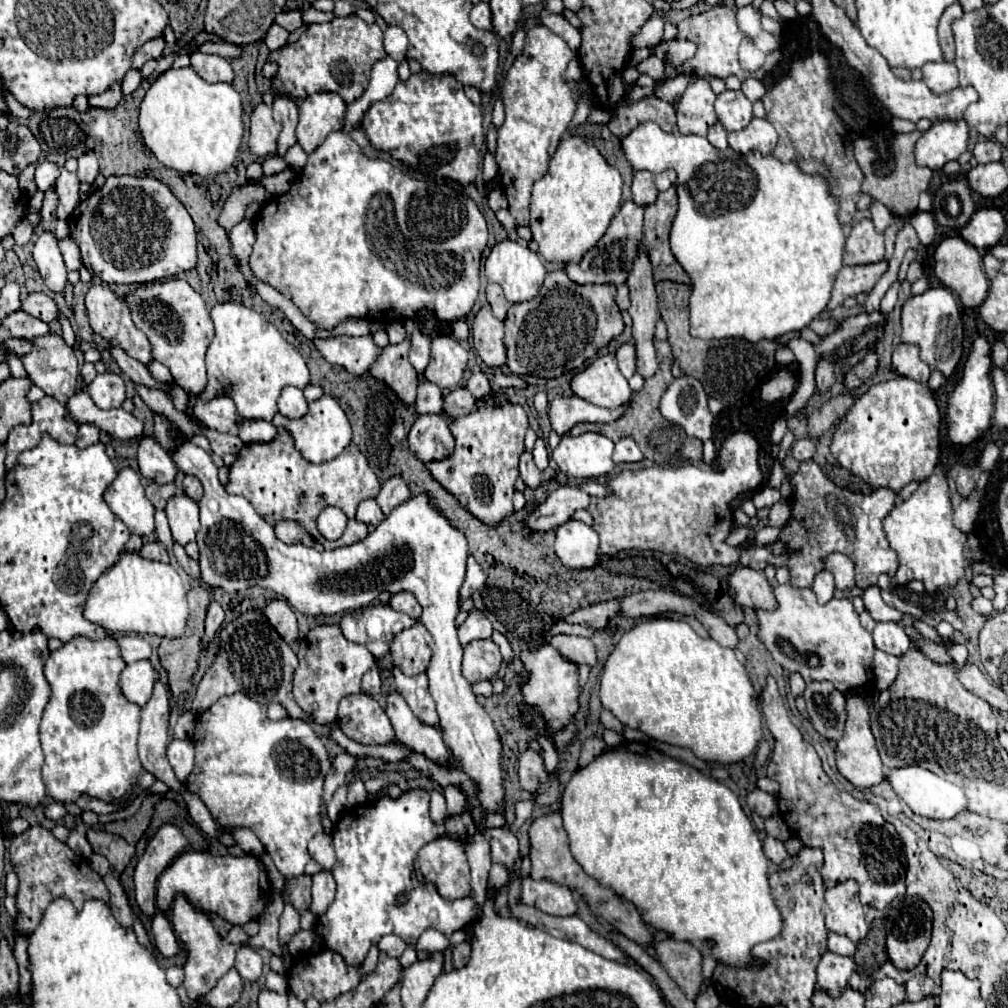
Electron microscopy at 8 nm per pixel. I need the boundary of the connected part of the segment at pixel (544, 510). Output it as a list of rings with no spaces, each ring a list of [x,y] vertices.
[[[563,485],[549,493],[545,503],[539,503],[535,511],[525,519],[531,529],[547,531],[563,525],[563,521],[569,521],[571,515],[579,509],[587,509],[591,503],[591,495],[577,487]]]

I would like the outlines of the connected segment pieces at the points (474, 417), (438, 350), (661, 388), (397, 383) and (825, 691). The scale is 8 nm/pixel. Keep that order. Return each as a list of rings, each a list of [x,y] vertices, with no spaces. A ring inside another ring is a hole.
[[[493,393],[479,399],[475,411],[465,417],[449,421],[449,429],[455,437],[455,449],[449,457],[429,461],[427,469],[473,517],[489,527],[501,525],[513,509],[515,481],[519,477],[519,455],[523,453],[523,439],[529,429],[527,413],[517,403],[497,405]]]
[[[439,335],[431,339],[431,363],[425,369],[425,377],[437,383],[441,389],[453,389],[463,377],[467,367],[467,351],[451,335]]]
[[[661,363],[657,373],[649,379],[645,379],[645,385],[641,387],[641,391],[637,391],[633,395],[633,399],[629,401],[629,409],[625,411],[623,417],[619,417],[617,421],[613,423],[579,423],[575,425],[567,435],[581,435],[581,433],[587,433],[587,431],[595,431],[595,433],[603,433],[605,437],[613,439],[613,441],[619,441],[621,437],[631,437],[641,453],[653,461],[653,463],[675,463],[675,459],[685,457],[689,461],[693,459],[701,459],[701,449],[703,449],[703,443],[699,439],[693,439],[689,435],[685,435],[685,431],[681,427],[675,427],[671,421],[667,421],[661,411],[659,411],[659,401],[663,397],[663,393],[667,391],[667,387],[671,385],[673,381],[673,375],[671,375],[671,367],[667,363]]]
[[[412,319],[403,322],[406,329],[406,337],[397,343],[397,345],[387,345],[383,349],[383,353],[379,355],[379,359],[373,363],[371,367],[371,375],[385,383],[391,391],[395,391],[395,395],[407,405],[411,407],[411,403],[415,403],[415,393],[417,393],[417,373],[413,369],[413,365],[407,359],[409,353],[409,345],[411,345],[411,335],[417,328]]]
[[[811,681],[803,697],[815,731],[829,741],[839,741],[847,721],[845,695],[837,691],[831,681]]]

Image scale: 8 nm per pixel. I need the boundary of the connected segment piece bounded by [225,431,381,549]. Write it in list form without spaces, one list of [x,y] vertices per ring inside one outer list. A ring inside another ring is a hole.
[[[287,431],[279,433],[271,443],[247,443],[241,449],[239,459],[235,459],[235,463],[229,467],[229,483],[225,485],[227,493],[245,497],[269,525],[277,525],[283,519],[291,519],[299,523],[325,549],[353,545],[369,535],[367,525],[355,521],[355,511],[363,499],[377,497],[379,489],[381,481],[379,477],[375,477],[375,473],[367,465],[367,459],[363,457],[363,453],[359,453],[357,445],[351,443],[335,459],[323,465],[315,465],[301,457],[301,453],[293,445],[291,433]],[[329,505],[339,507],[349,517],[347,529],[337,541],[327,541],[315,525],[321,509]]]

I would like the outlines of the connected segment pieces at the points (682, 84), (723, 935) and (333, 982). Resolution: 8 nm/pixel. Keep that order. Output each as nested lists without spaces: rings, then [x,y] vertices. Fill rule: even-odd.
[[[675,77],[675,79],[667,79],[665,83],[657,83],[655,85],[655,91],[653,95],[667,101],[667,103],[673,103],[675,99],[679,99],[679,95],[683,93],[683,89],[691,83],[689,77]]]
[[[625,743],[625,745],[619,745],[611,751],[595,757],[589,765],[585,765],[573,773],[573,777],[565,785],[565,791],[561,797],[561,815],[563,815],[563,827],[565,827],[569,843],[571,843],[571,853],[577,859],[577,863],[583,867],[583,871],[589,877],[593,877],[597,883],[601,883],[603,887],[609,887],[615,893],[619,893],[621,897],[625,897],[627,901],[631,901],[639,909],[641,919],[645,923],[649,923],[651,927],[655,927],[659,931],[669,933],[675,941],[689,941],[695,949],[699,949],[699,953],[703,957],[713,957],[717,963],[723,963],[727,967],[755,969],[755,967],[763,965],[761,959],[755,959],[751,955],[751,949],[753,949],[753,945],[757,945],[761,941],[769,941],[775,935],[779,935],[783,929],[783,919],[781,919],[781,911],[771,895],[767,857],[763,853],[763,843],[729,787],[725,787],[723,783],[719,783],[711,777],[705,777],[701,771],[689,767],[687,763],[681,763],[677,759],[671,759],[669,755],[659,753],[657,749],[653,749],[649,745]]]
[[[321,951],[317,955],[309,955],[309,957],[297,957],[287,973],[287,981],[289,981],[289,991],[295,997],[299,997],[301,1001],[307,1001],[307,997],[311,995],[319,1003],[323,1003],[323,1001],[333,1001],[341,993],[354,989],[359,984],[361,976],[358,968],[345,965],[345,961],[343,961],[343,957],[339,957],[339,953]]]

